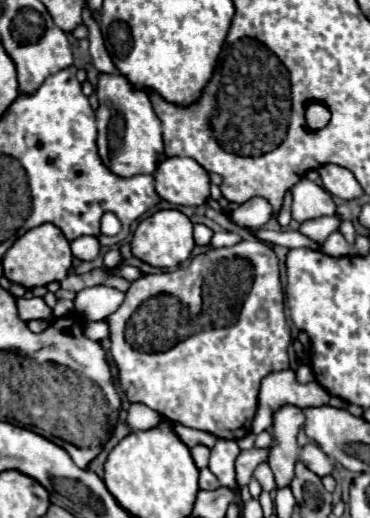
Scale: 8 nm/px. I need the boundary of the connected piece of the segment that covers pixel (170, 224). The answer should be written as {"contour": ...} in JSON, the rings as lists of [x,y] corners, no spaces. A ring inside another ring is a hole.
{"contour":[[[176,208],[170,210],[160,210],[148,218],[144,218],[138,228],[134,230],[132,238],[132,254],[156,268],[174,268],[180,262],[184,262],[194,248],[194,238],[192,238],[192,222],[186,214],[182,214]]]}

